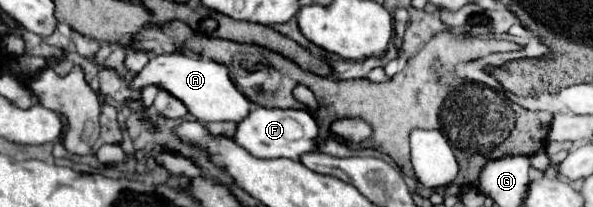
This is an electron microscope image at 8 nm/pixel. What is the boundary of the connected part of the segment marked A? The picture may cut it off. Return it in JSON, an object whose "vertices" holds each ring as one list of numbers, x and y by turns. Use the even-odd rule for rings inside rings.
{"vertices":[[169,54,169,56,153,56,147,66,137,72,129,80,131,90,143,90,147,86,157,86,159,90,169,92,177,100,181,100,187,110,199,120,199,122,213,122,213,120,231,120,239,122,249,114,251,102,233,86,229,72,223,64,203,58,191,58,183,54]]}

